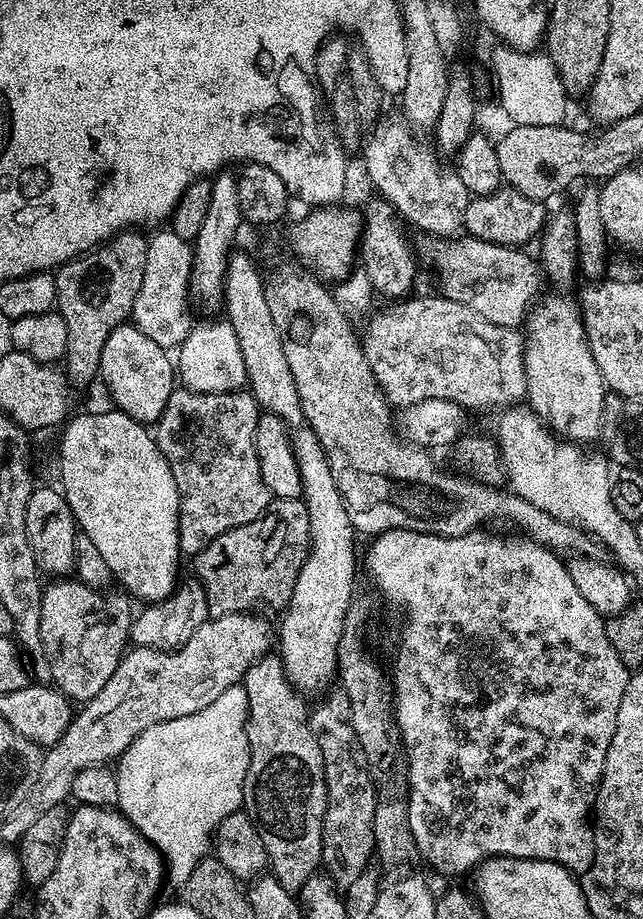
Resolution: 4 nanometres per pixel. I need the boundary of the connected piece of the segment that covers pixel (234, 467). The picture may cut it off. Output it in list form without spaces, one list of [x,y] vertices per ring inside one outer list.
[[[187,386],[177,387],[170,394],[170,398],[166,402],[166,410],[161,414],[160,419],[154,425],[154,439],[156,445],[160,448],[160,452],[166,458],[166,462],[170,466],[170,470],[174,474],[174,482],[178,486],[178,494],[180,495],[180,517],[178,518],[178,542],[180,543],[180,551],[185,557],[195,558],[203,552],[206,546],[210,546],[210,542],[214,542],[214,538],[218,538],[218,530],[214,530],[212,526],[212,510],[222,518],[228,516],[236,516],[236,522],[249,524],[254,522],[267,510],[269,504],[272,503],[274,497],[269,492],[266,482],[262,482],[262,470],[258,468],[258,454],[254,446],[254,430],[258,426],[258,418],[262,414],[262,409],[252,396],[251,391],[243,390],[244,392],[235,392],[229,390],[227,392],[193,392]]]

